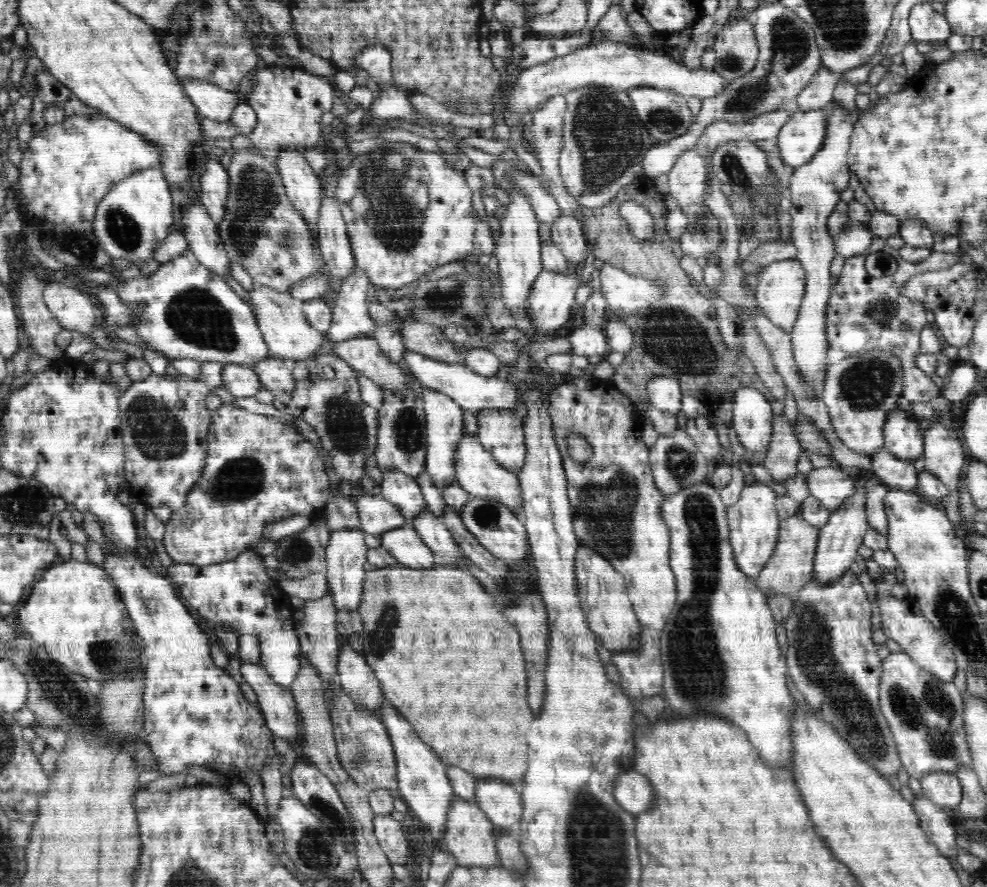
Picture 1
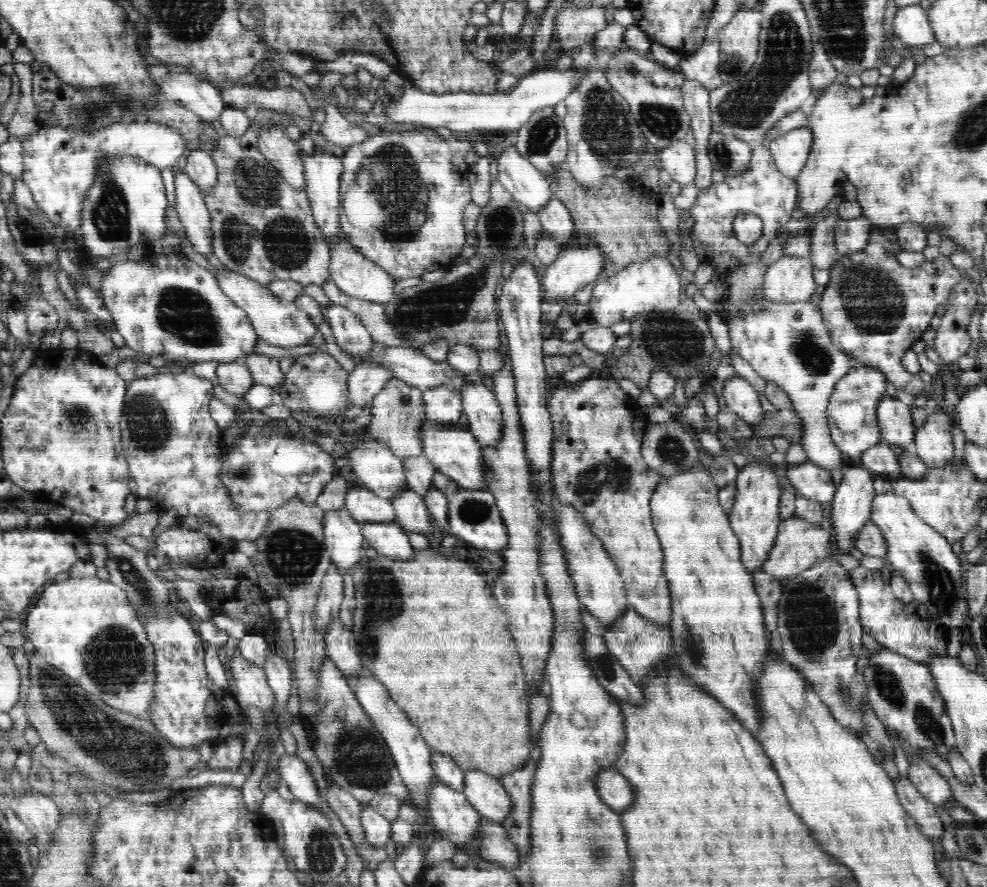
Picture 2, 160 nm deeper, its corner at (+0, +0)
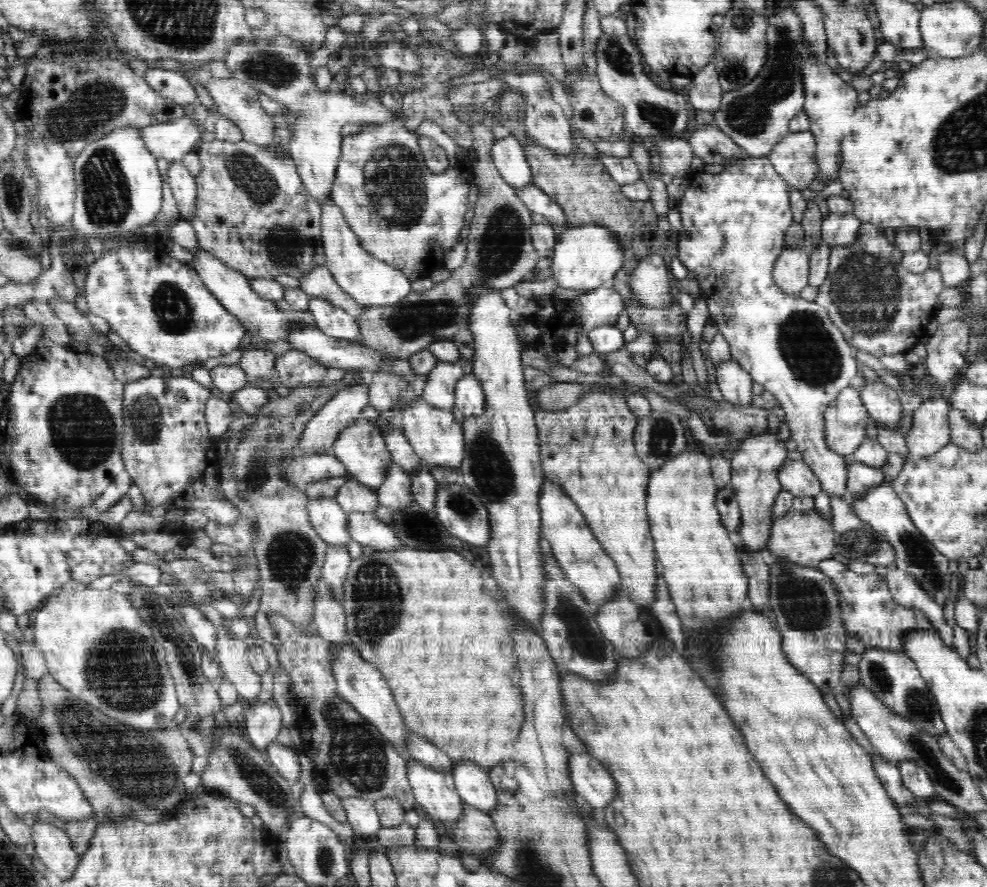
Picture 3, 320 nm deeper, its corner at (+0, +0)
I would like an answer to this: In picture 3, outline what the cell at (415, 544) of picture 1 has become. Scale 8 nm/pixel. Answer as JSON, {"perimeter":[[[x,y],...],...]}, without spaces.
{"perimeter":[[[352,511],[348,513],[348,522],[347,522],[348,532],[351,535],[351,540],[358,542],[363,546],[369,545],[374,550],[386,550],[392,551],[396,550],[398,546],[401,546],[400,540],[390,526],[386,523],[377,519],[376,515],[372,512],[360,512]]]}

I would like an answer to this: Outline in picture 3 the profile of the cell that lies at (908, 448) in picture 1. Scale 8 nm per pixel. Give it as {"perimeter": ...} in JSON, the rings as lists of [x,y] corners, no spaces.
{"perimeter":[[[859,376],[858,385],[862,404],[876,425],[884,426],[892,431],[897,431],[902,416],[900,393],[882,379],[878,381],[866,381]]]}

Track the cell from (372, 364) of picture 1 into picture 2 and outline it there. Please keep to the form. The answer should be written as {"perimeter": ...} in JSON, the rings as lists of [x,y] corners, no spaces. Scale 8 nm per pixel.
{"perimeter":[[[328,305],[321,318],[328,320],[338,346],[352,358],[360,358],[376,344],[360,319],[342,306]]]}

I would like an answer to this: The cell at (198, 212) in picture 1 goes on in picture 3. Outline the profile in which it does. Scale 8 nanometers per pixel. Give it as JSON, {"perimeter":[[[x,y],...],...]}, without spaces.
{"perimeter":[[[181,161],[170,163],[168,182],[177,202],[181,219],[190,222],[195,219],[196,187],[193,174]]]}

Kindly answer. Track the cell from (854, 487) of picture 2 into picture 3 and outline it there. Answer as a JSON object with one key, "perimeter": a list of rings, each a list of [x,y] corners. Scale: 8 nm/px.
{"perimeter":[[[855,462],[847,466],[847,482],[845,496],[842,498],[849,504],[858,502],[858,498],[864,498],[864,494],[868,494],[868,490],[876,488],[885,481],[884,470],[881,468],[873,468],[866,464]]]}

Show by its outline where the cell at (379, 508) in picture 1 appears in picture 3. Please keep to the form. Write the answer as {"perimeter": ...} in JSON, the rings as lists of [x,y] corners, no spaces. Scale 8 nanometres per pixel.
{"perimeter":[[[350,479],[346,481],[336,494],[336,501],[347,513],[352,511],[373,512],[379,508],[380,500],[376,490]]]}

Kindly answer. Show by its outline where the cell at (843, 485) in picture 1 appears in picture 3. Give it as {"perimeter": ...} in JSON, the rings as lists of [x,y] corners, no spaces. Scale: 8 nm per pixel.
{"perimeter":[[[788,459],[778,474],[783,491],[796,497],[816,497],[821,491],[820,481],[803,461]]]}

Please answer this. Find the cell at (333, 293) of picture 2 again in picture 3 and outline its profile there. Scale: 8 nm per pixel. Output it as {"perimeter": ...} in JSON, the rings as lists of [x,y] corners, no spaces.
{"perimeter":[[[314,265],[308,273],[298,277],[297,281],[299,289],[306,294],[330,300],[350,316],[357,317],[365,309],[365,305],[358,304],[350,294],[340,288],[326,265]]]}

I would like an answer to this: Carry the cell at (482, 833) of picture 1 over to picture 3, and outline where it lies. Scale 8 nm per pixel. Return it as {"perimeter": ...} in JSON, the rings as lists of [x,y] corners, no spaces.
{"perimeter":[[[410,760],[407,763],[407,779],[415,796],[417,809],[432,818],[439,828],[446,823],[455,823],[463,813],[464,802],[457,793],[450,773]]]}

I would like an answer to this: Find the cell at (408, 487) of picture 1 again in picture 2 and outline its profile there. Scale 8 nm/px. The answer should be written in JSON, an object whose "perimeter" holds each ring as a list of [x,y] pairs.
{"perimeter":[[[366,430],[359,434],[363,433],[366,433],[364,440],[360,440],[348,454],[351,471],[358,482],[377,496],[390,500],[400,492],[408,491],[403,460]]]}

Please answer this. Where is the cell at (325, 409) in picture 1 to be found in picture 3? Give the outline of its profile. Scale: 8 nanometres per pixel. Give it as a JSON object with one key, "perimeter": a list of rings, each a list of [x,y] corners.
{"perimeter":[[[291,349],[285,354],[280,354],[275,360],[275,377],[280,379],[280,382],[286,388],[296,388],[300,385],[329,385],[340,382],[346,374],[344,369],[328,368],[326,365],[321,365],[316,362],[311,356],[305,352]]]}

